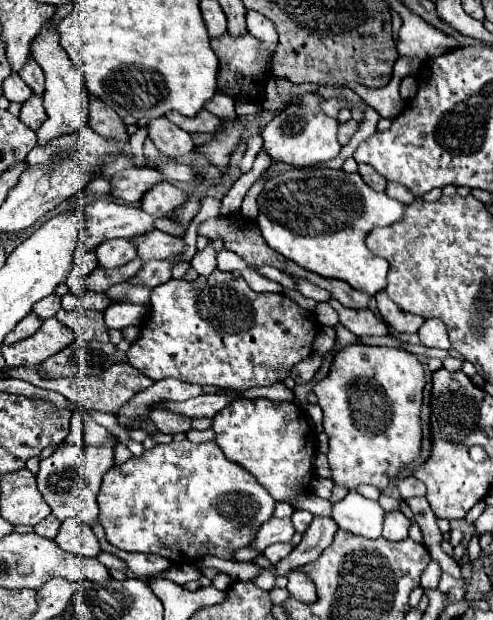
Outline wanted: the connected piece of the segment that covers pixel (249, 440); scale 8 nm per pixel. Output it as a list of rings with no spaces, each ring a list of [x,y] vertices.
[[[234,399],[214,417],[212,429],[224,455],[248,469],[276,501],[292,505],[300,493],[308,493],[314,475],[312,457],[316,453],[316,433],[298,405],[270,399]]]

